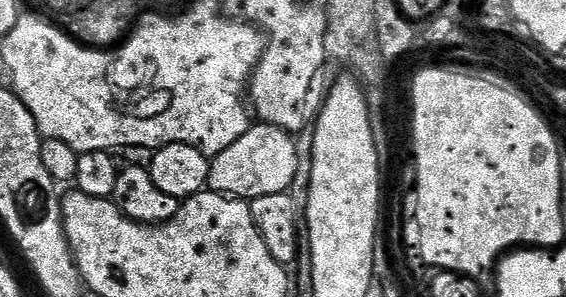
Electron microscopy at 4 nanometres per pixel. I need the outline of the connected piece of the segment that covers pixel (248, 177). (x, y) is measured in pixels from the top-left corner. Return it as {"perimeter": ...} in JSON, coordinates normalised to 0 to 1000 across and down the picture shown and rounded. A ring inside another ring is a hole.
{"perimeter":[[[458,411],[454,421],[443,421],[438,448],[424,461],[424,475],[403,488],[396,515],[371,535],[367,630],[387,657],[440,677],[452,663],[473,663],[473,650],[511,646],[525,569],[525,488],[514,444]]]}

